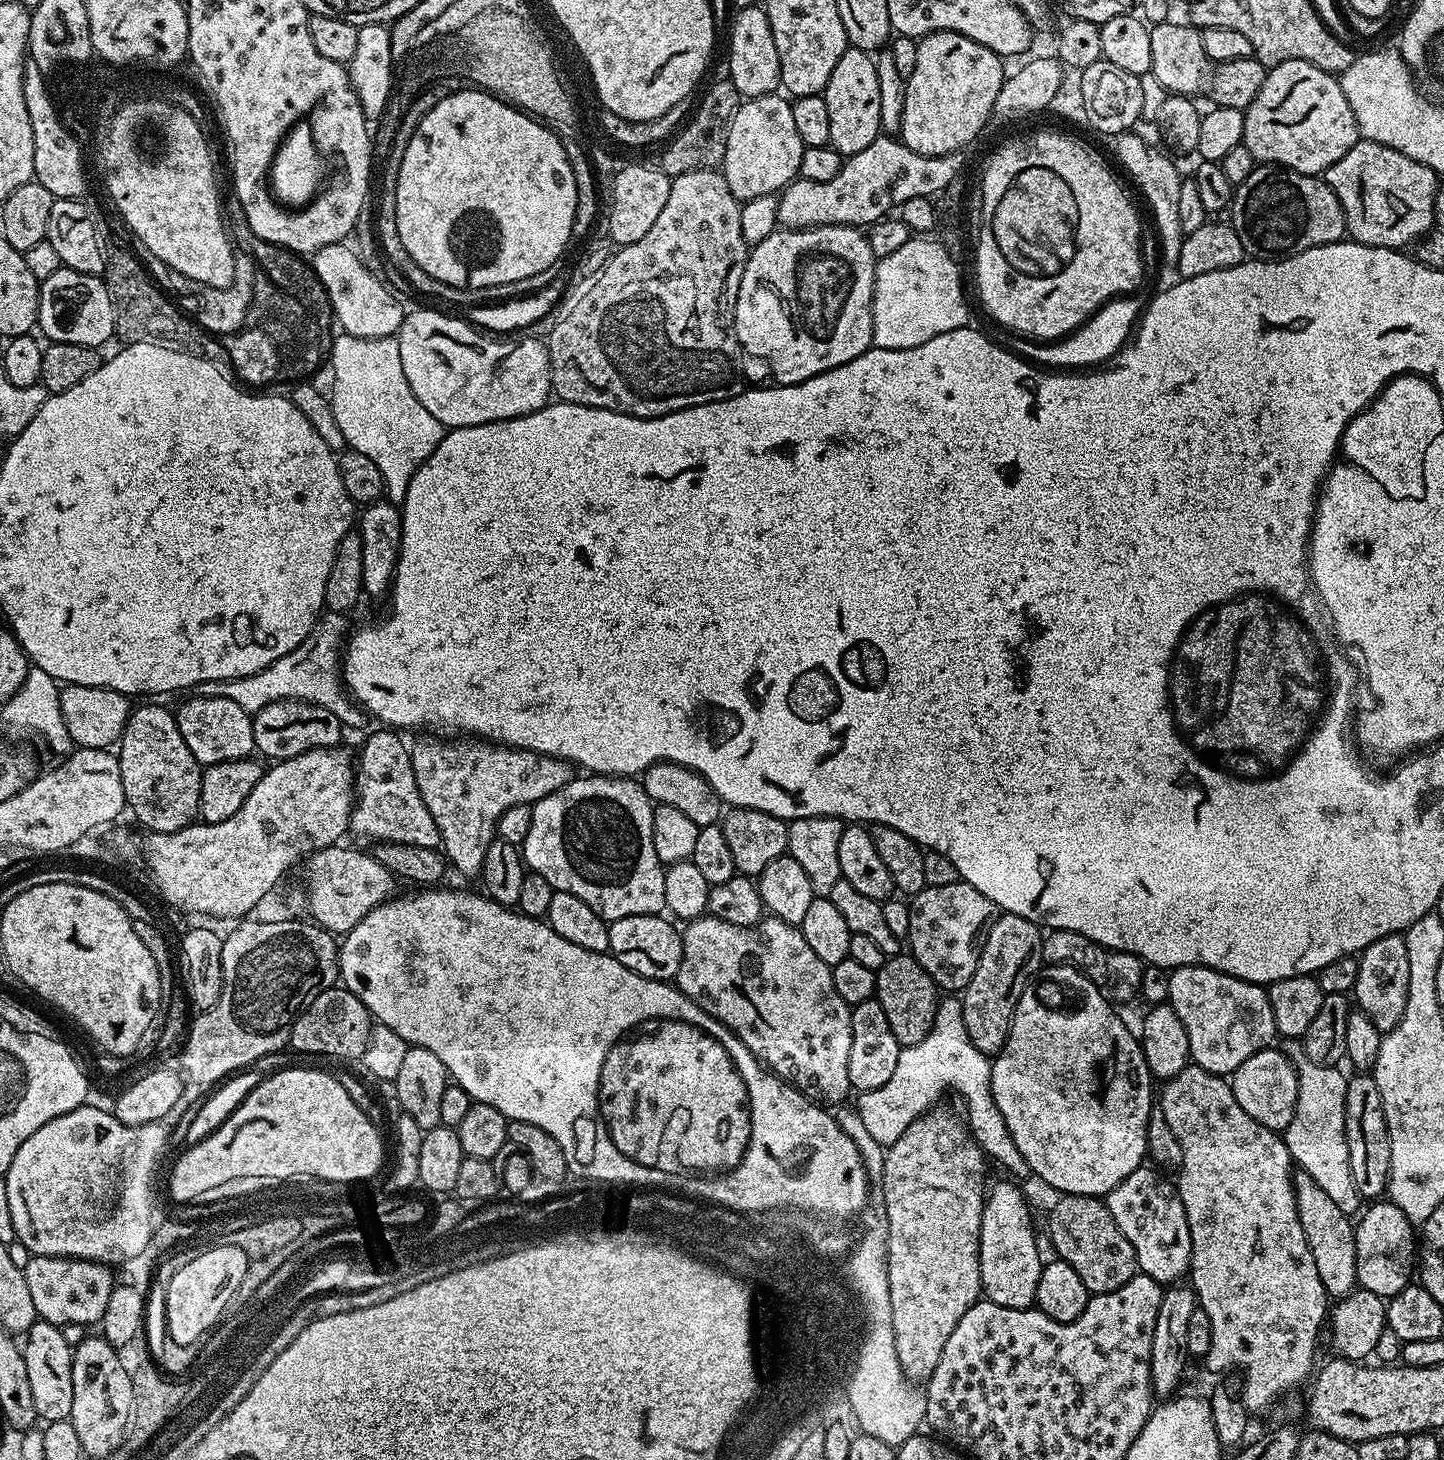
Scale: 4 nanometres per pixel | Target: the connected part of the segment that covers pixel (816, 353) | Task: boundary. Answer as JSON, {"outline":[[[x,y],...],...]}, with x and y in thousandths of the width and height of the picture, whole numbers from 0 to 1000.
{"outline":[[[541,155],[535,159],[519,172],[514,193],[511,196],[508,226],[513,239],[519,245],[530,247],[537,257],[538,264],[555,263],[556,260],[594,245],[605,238],[604,205],[607,177],[602,171],[600,161],[594,156]]]}

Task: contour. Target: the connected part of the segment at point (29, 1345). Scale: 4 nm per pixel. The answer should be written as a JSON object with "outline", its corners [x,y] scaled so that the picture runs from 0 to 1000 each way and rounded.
{"outline":[[[26,903],[21,908],[16,918],[15,925],[18,930],[18,942],[21,944],[21,955],[24,957],[24,966],[28,973],[44,973],[50,969],[51,963],[51,944],[50,927],[51,924],[43,916],[39,908]]]}

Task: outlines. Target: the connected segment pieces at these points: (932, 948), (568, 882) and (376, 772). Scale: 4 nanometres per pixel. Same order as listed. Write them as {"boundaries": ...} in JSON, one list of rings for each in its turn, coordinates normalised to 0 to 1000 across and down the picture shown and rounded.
{"boundaries":[[[[661,603],[658,607],[643,607],[635,613],[631,614],[630,618],[632,619],[629,622],[629,644],[627,641],[627,647],[630,649],[630,654],[634,656],[634,658],[639,662],[639,664],[641,664],[641,667],[644,667],[644,670],[648,673],[649,677],[654,678],[654,677],[662,677],[662,678],[666,678],[672,673],[672,670],[675,670],[675,664],[677,662],[677,656],[680,653],[680,648],[683,645],[684,642],[684,638],[687,634],[687,631],[690,629],[691,627],[691,623],[690,620],[686,618],[686,615],[683,615],[683,612],[680,612],[677,610],[675,610],[675,607],[668,605],[667,603]]],[[[407,530],[402,533],[397,533],[394,537],[389,538],[384,544],[378,544],[373,550],[368,551],[368,560],[367,560],[367,568],[364,571],[364,574],[361,579],[361,586],[364,592],[368,597],[375,599],[378,604],[381,604],[382,609],[386,611],[394,611],[398,612],[398,615],[403,615],[411,626],[416,627],[420,632],[427,630],[428,629],[436,629],[437,627],[453,627],[461,624],[461,618],[461,604],[460,603],[461,592],[458,592],[456,585],[453,585],[453,574],[452,573],[452,555],[452,550],[447,544],[445,536],[443,534],[434,532],[414,532]]],[[[263,500],[258,501],[252,507],[249,512],[249,521],[245,523],[245,550],[244,551],[243,569],[253,573],[255,575],[267,578],[283,578],[284,579],[305,581],[305,569],[301,566],[301,560],[298,555],[295,555],[295,549],[292,549],[292,544],[289,544],[289,536],[287,536],[287,525],[283,510],[276,501]]]]}

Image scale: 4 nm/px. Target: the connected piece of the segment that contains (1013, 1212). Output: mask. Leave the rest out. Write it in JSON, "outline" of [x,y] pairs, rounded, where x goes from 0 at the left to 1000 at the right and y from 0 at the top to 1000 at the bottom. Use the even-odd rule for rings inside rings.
{"outline":[[[698,808],[691,809],[683,816],[679,840],[679,878],[681,887],[691,895],[714,896],[717,892],[722,862],[717,855],[712,825],[706,817],[707,812]]]}

